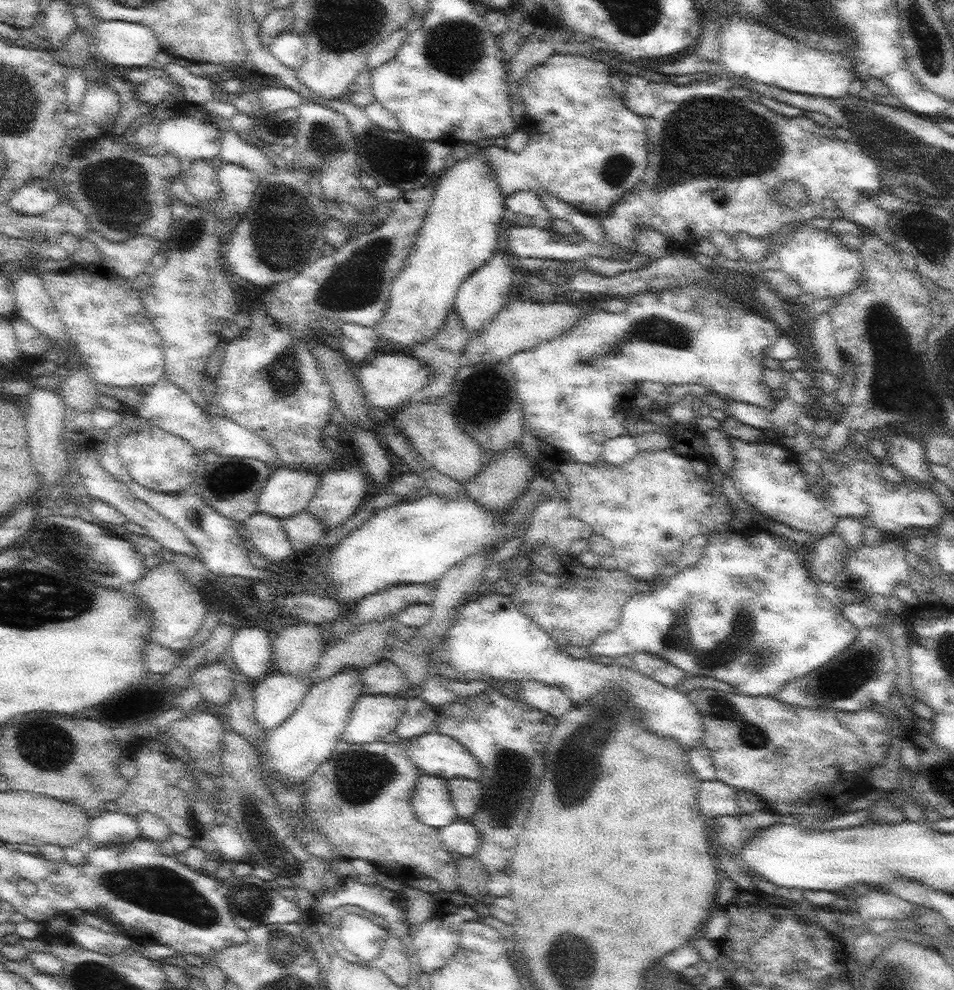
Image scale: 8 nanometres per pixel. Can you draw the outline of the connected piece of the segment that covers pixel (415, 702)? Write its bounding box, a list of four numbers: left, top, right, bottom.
[395,696,437,740]

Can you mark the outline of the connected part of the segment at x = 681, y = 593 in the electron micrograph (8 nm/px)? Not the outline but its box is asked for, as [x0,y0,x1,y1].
[586,529,860,697]

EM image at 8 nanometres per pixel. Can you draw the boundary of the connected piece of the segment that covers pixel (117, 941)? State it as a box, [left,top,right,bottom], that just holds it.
[68,922,130,956]

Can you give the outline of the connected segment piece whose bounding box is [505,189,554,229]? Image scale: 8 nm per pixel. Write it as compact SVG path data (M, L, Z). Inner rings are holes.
M517 190L513 195L505 198L505 205L513 213L530 217L530 224L551 229L554 217L546 211L544 202L531 190Z

